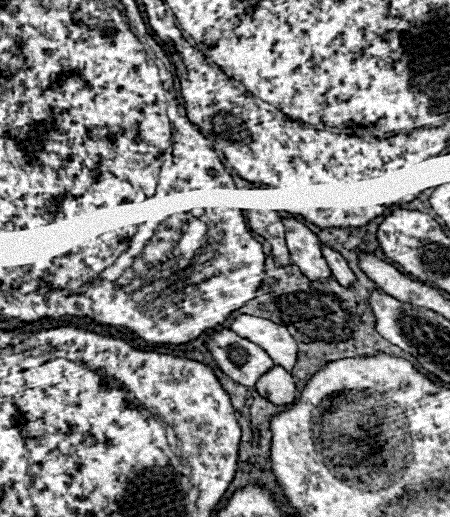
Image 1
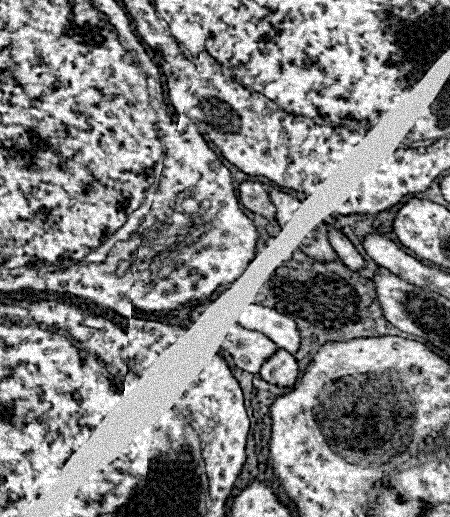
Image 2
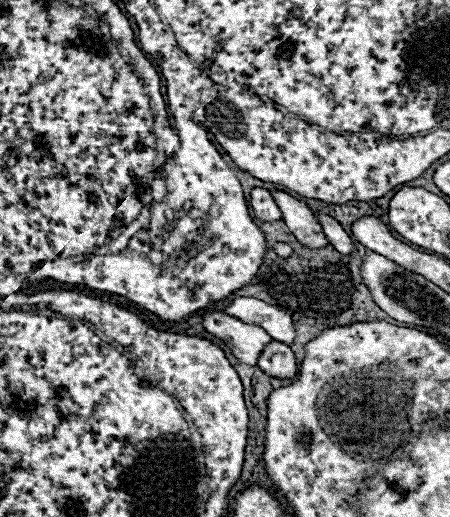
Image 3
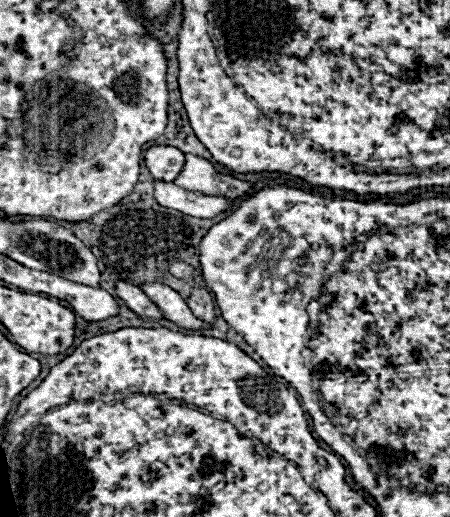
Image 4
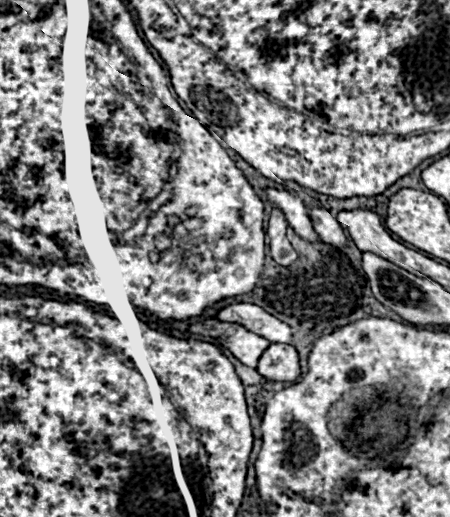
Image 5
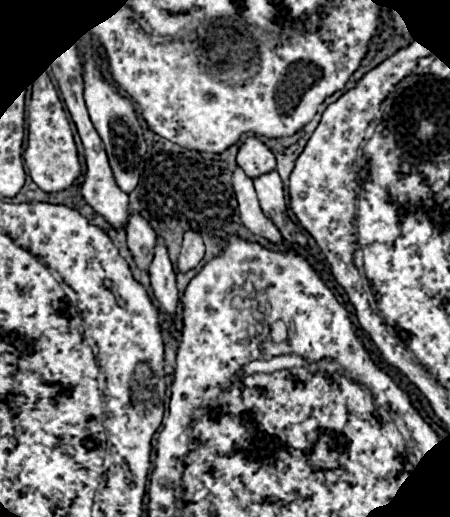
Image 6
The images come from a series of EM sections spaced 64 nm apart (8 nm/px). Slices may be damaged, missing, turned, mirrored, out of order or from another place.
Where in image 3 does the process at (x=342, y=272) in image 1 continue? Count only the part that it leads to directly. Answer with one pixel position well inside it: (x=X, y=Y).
(x=338, y=238)

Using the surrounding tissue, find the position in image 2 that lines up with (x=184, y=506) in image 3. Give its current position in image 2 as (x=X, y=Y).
(x=192, y=516)

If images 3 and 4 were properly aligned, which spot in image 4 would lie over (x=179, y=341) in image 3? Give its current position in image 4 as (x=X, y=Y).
(x=262, y=161)

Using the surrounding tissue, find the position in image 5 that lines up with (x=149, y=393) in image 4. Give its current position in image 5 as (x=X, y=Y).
(x=329, y=132)

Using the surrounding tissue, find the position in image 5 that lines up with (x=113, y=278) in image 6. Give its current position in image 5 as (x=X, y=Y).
(x=307, y=164)

